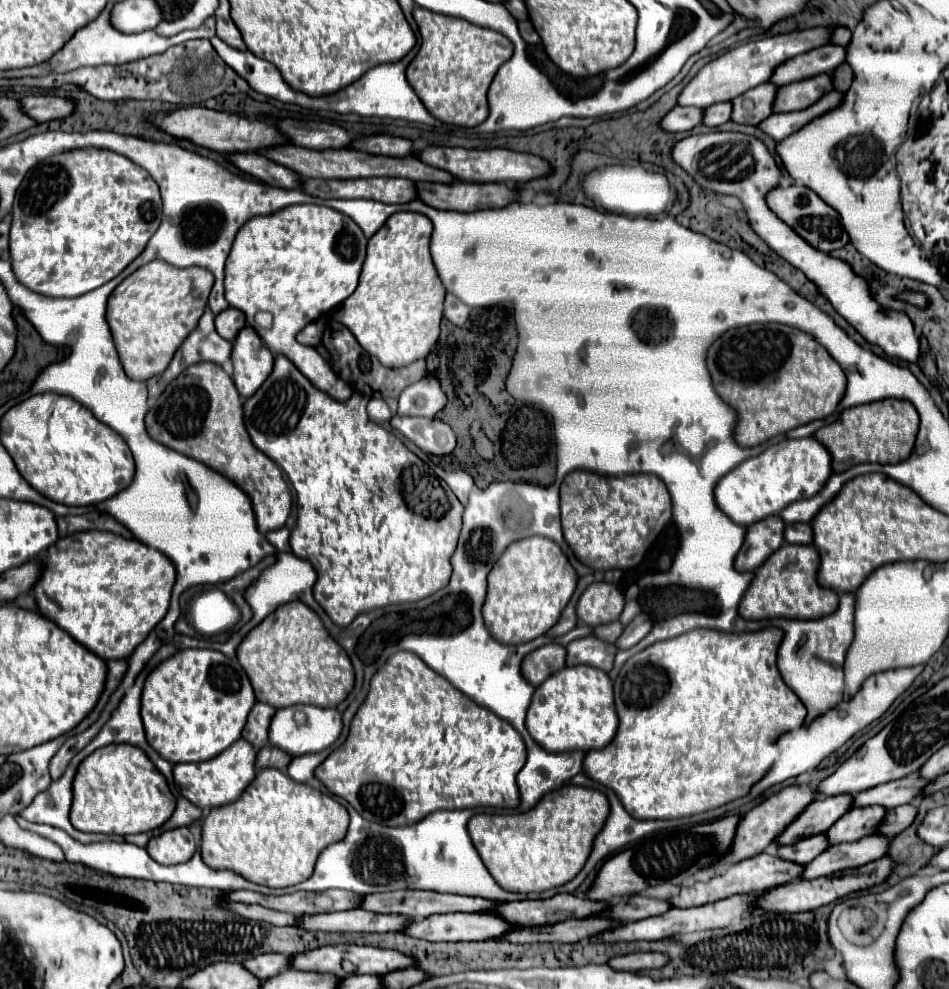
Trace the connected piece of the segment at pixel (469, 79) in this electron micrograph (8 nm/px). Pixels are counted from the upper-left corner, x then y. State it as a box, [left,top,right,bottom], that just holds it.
[407,7,513,127]

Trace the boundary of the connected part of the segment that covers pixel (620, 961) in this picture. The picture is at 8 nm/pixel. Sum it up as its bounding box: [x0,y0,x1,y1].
[609,953,667,971]

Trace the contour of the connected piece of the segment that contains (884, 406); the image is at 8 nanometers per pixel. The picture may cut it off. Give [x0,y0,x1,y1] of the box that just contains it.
[813,399,919,473]

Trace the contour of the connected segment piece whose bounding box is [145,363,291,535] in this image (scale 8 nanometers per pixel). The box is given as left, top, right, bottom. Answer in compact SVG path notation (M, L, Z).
M215 363L187 367L165 387L157 405L145 415L145 429L151 439L187 455L233 481L251 499L259 533L285 525L291 511L291 493L279 467L263 455L249 439L243 425L243 403L233 379Z

